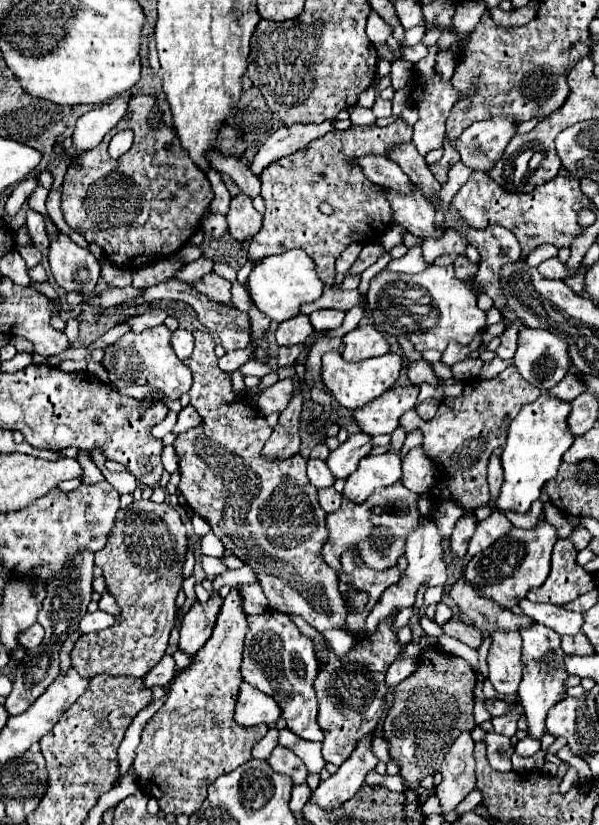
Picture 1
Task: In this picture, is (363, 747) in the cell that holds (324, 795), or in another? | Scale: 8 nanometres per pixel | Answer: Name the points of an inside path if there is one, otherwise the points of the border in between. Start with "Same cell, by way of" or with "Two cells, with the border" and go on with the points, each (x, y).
Same cell, by way of (342, 776)

